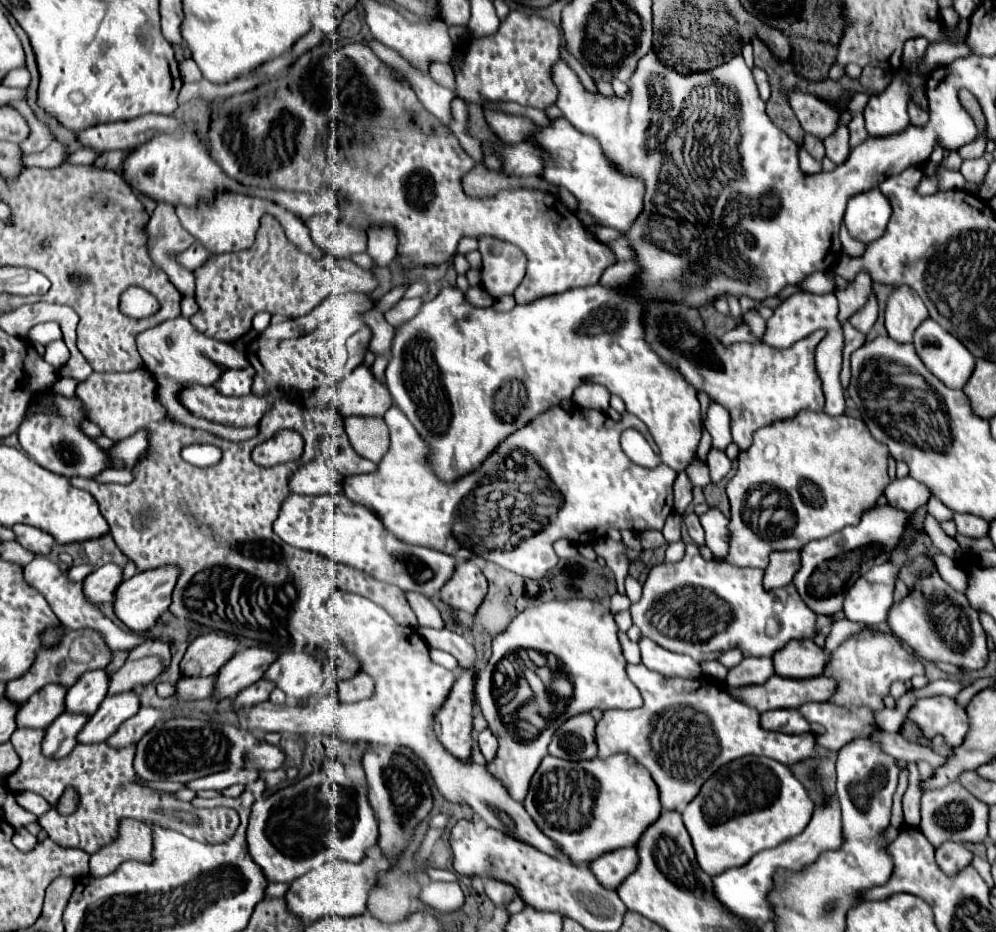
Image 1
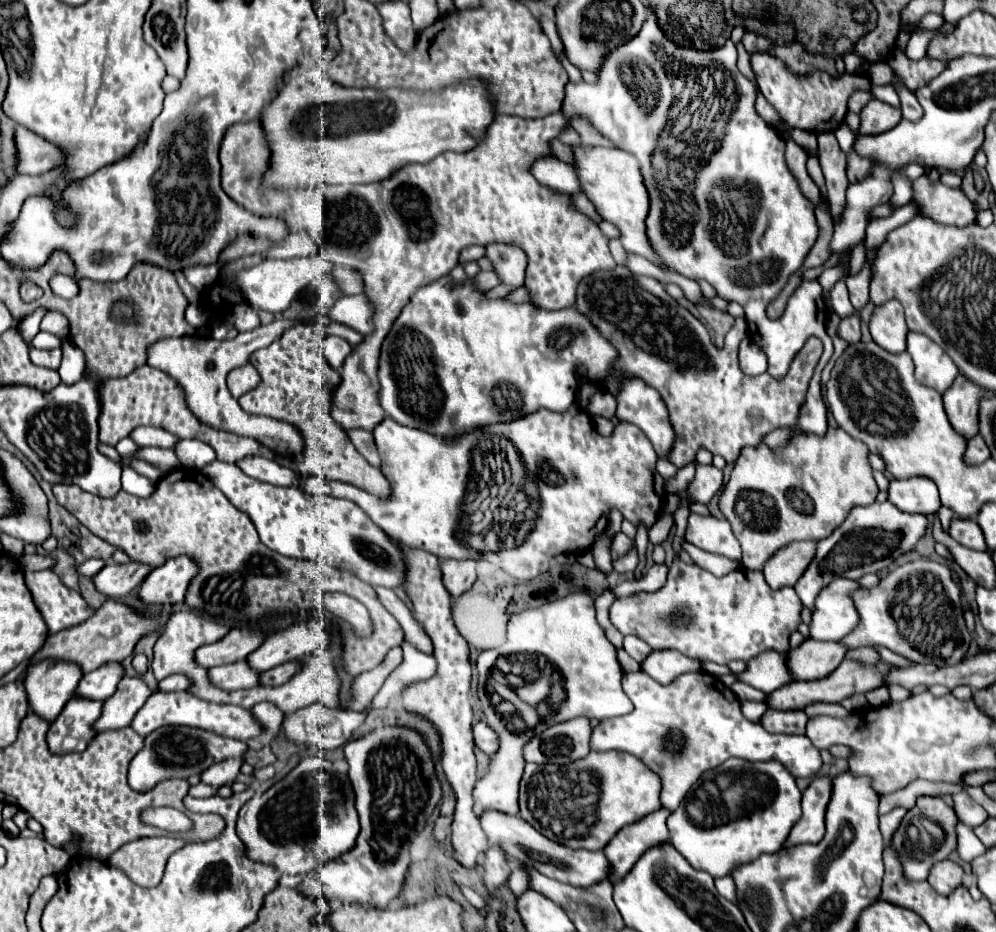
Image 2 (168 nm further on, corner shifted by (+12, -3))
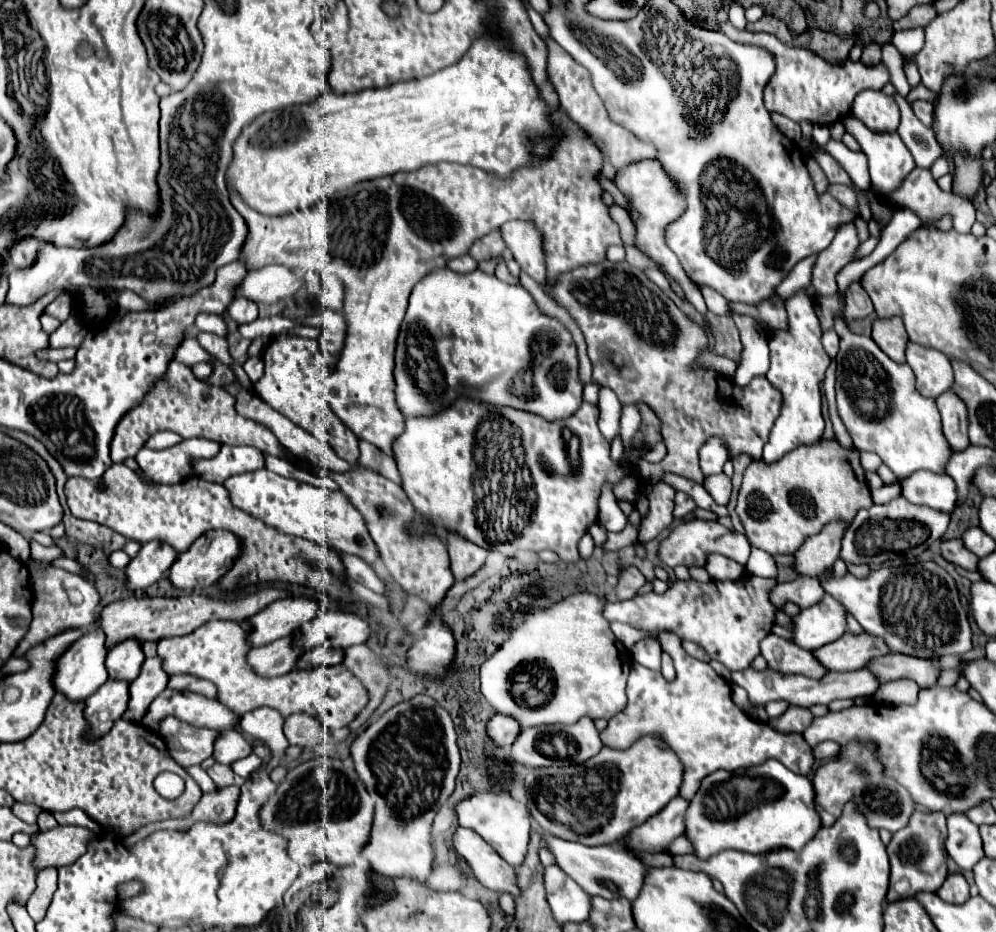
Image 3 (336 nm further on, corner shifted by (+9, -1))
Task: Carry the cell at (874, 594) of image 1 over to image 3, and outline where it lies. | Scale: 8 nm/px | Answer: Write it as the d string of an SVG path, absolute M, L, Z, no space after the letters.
M825 594L821 602L801 610L791 618L793 644L813 652L829 642L835 642L847 632L845 614L845 608L835 598Z

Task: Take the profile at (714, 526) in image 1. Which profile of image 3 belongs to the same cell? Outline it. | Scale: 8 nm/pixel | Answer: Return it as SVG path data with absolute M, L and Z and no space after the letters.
M693 518L689 522L679 524L677 528L673 528L671 534L659 542L657 554L659 554L659 560L669 568L675 568L675 566L687 566L689 568L689 566L705 566L709 554L723 554L723 556L739 562L741 566L745 566L749 552L751 552L751 544L743 534L729 530L719 522Z

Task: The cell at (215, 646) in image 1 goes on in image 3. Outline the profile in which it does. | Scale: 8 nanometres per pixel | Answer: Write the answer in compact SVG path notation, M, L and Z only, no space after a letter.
M307 598L277 600L263 612L249 618L249 622L253 624L253 632L249 632L247 638L253 646L269 644L277 638L293 634L297 626L309 622L311 618L315 618L315 614L319 614L319 602L315 600Z

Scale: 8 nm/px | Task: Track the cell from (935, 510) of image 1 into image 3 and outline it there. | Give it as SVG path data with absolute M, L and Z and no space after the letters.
M943 540L941 542L941 556L947 562L961 566L965 570L975 570L977 562L979 562L979 558L975 554L971 554L961 540Z

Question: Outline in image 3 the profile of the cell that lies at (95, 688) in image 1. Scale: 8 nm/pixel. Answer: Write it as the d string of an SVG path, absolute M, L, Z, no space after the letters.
M119 642L119 646L113 646L107 654L109 678L115 676L115 680L131 682L135 676L139 676L143 660L145 654L141 650L141 642Z

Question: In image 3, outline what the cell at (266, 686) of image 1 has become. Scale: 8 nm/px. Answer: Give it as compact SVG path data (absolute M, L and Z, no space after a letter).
M315 646L313 650L305 652L297 660L297 668L307 670L313 666L321 666L321 664L341 664L343 654L345 654L345 650L331 650L331 646Z

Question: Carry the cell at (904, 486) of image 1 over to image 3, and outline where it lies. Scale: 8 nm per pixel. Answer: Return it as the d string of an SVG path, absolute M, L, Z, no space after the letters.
M919 470L903 480L903 496L913 504L925 504L933 510L953 512L957 506L957 486L951 476Z

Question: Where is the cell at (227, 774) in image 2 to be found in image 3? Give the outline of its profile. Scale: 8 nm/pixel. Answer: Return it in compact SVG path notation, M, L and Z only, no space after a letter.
M223 730L214 744L215 758L221 764L233 764L235 760L248 756L252 751L252 745L235 730Z

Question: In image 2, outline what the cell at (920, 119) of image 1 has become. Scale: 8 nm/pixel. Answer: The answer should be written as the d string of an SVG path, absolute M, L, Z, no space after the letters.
M896 84L896 90L900 94L900 110L906 120L920 120L922 118L922 106L918 104L914 92L910 92L904 84Z

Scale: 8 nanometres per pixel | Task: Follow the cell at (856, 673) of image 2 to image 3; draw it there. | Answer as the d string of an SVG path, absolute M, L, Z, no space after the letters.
M887 654L879 656L869 664L873 674L879 674L879 682L909 678L919 684L919 688L931 688L937 684L941 674L939 658L915 658L907 654Z

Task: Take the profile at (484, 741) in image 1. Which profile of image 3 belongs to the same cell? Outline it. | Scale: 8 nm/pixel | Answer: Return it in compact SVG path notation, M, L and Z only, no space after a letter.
M495 714L495 716L489 720L487 732L489 732L489 738L491 738L499 748L509 748L509 746L515 742L515 738L519 736L521 726L519 726L519 722L515 722L515 718L511 718L509 714Z

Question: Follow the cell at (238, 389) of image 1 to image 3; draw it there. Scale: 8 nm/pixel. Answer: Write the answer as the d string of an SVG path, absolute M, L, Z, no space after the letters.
M259 356L247 358L247 362L243 364L243 370L245 370L245 374L249 376L251 382L257 382L263 376L263 360Z

